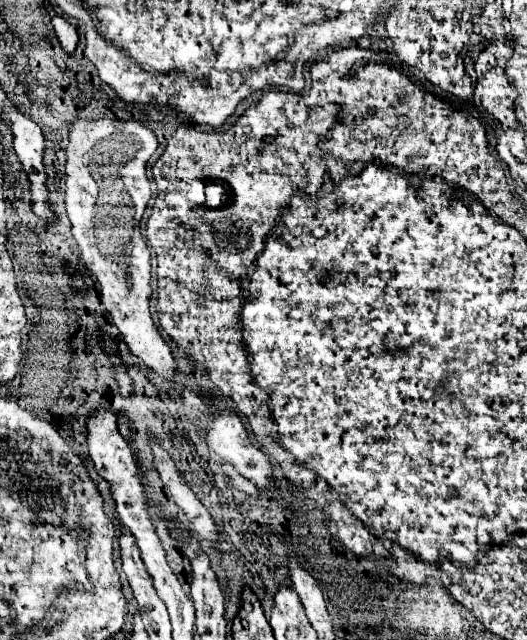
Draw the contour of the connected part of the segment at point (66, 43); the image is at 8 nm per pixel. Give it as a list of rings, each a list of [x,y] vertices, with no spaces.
[[[52,16],[52,26],[54,26],[56,38],[58,38],[60,46],[66,50],[66,54],[74,54],[76,44],[78,44],[78,32],[76,32],[76,28],[68,20],[64,20],[60,16]]]

